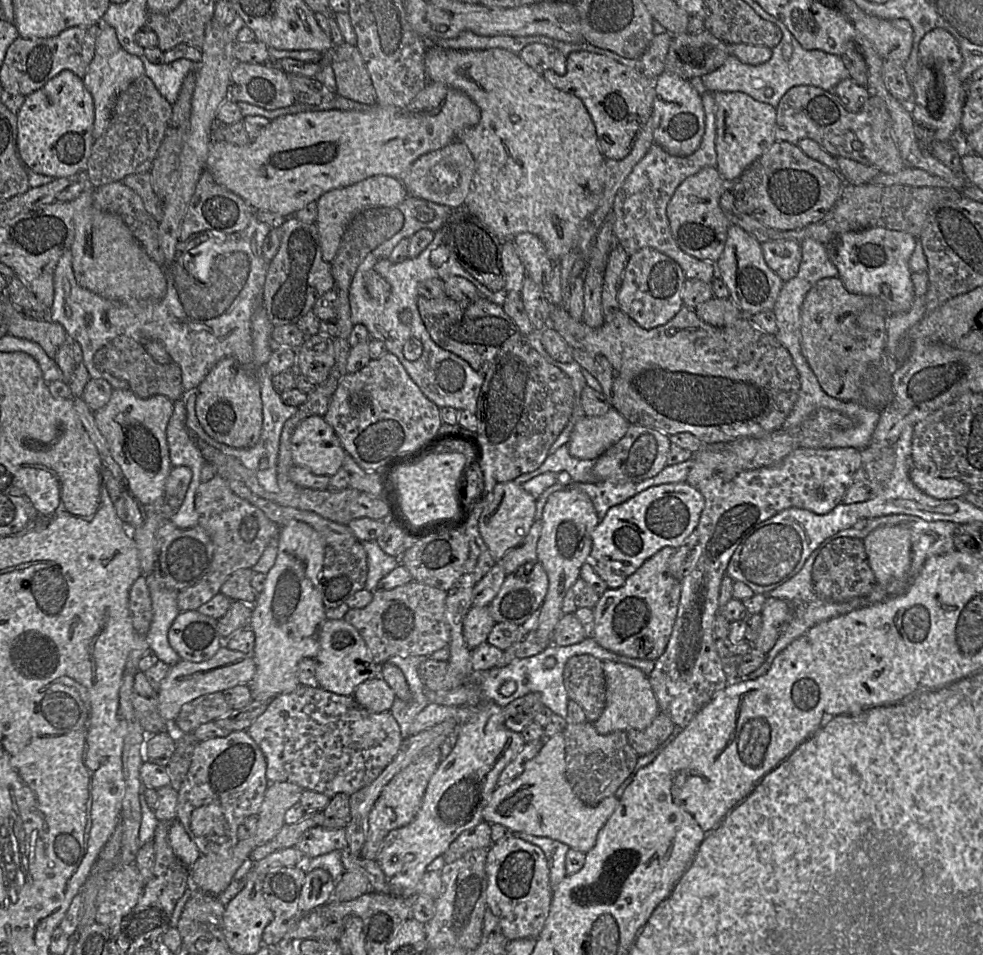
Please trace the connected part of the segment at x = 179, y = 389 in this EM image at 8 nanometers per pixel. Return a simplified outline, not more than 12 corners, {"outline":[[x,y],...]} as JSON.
{"outline":[[125,335],[97,351],[97,367],[140,398],[184,396],[178,364],[160,364]]}

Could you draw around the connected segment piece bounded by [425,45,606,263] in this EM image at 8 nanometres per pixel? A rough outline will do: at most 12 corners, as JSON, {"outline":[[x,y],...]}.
{"outline":[[428,45],[467,94],[463,207],[551,260],[598,208],[583,102],[502,48]]}

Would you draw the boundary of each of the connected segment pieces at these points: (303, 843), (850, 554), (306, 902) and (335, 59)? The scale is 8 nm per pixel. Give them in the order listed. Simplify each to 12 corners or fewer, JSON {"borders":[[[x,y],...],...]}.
{"borders":[[[314,827],[298,840],[303,858],[348,849],[344,829]],[[841,537],[815,558],[828,602],[869,594],[876,577],[864,540]],[[326,870],[307,873],[299,907],[308,913],[329,902],[336,883]],[[356,46],[330,53],[335,94],[375,105],[375,88]]]}

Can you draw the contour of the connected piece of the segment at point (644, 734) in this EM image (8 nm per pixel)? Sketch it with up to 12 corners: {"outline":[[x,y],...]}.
{"outline":[[660,711],[646,729],[626,736],[636,753],[645,756],[673,733],[672,720]]}

